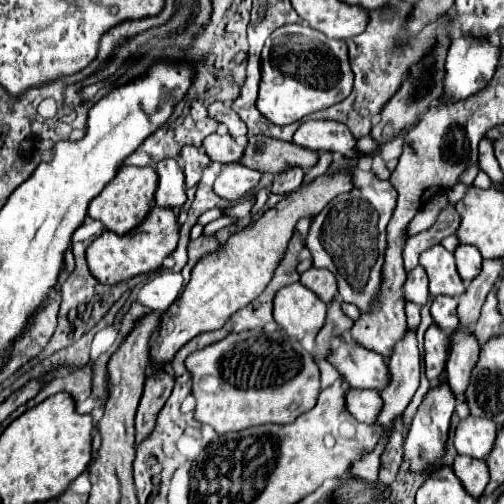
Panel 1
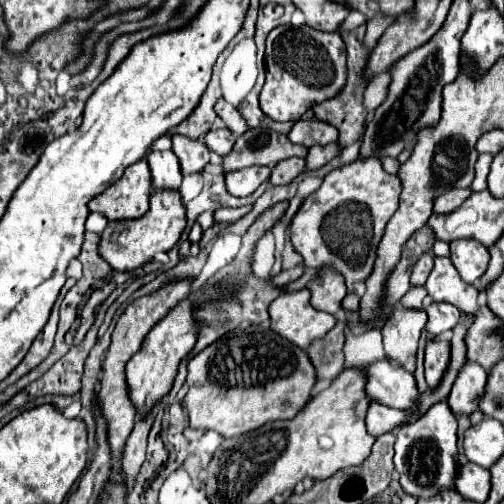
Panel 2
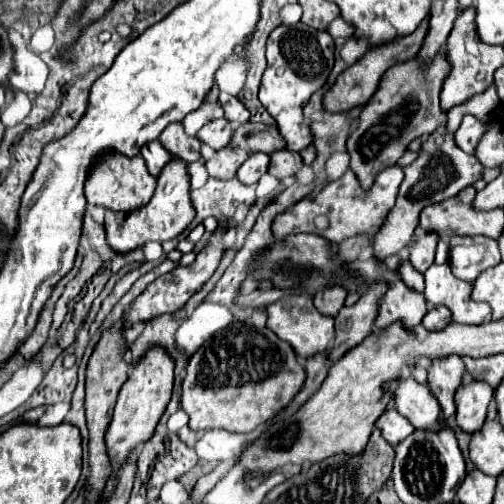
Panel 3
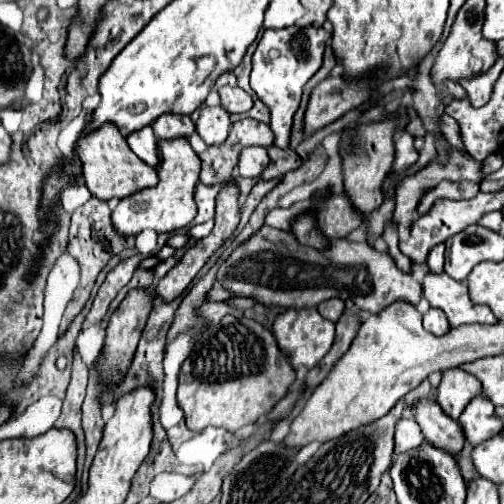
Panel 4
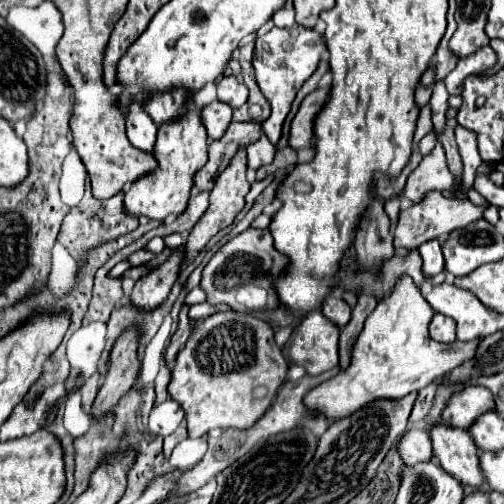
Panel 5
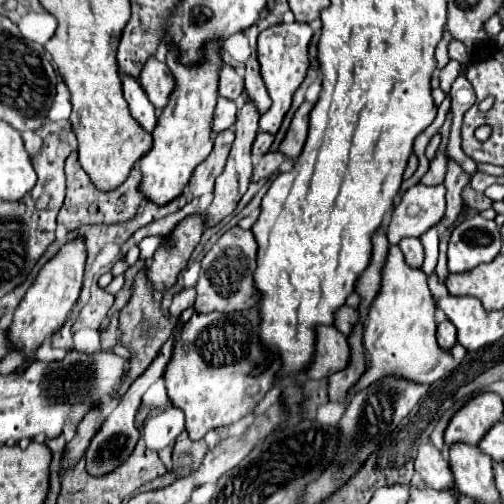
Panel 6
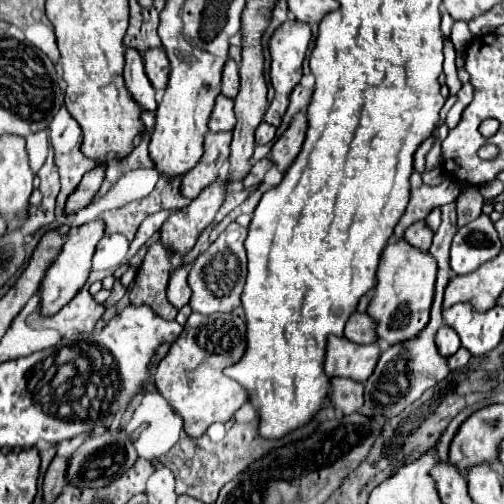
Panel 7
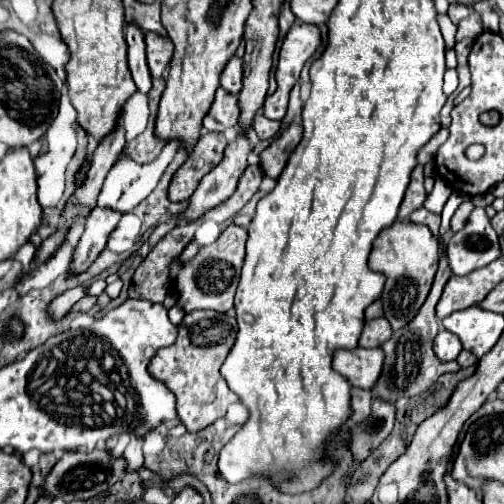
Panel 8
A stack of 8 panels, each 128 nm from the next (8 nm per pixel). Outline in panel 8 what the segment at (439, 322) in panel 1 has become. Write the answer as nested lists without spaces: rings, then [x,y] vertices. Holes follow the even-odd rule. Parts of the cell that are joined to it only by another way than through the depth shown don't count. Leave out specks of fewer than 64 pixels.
[[[442,328],[438,332],[438,336],[434,338],[434,352],[442,362],[450,362],[450,360],[458,358],[458,354],[462,352],[462,344],[460,344],[458,336],[452,336],[450,332],[446,332]]]

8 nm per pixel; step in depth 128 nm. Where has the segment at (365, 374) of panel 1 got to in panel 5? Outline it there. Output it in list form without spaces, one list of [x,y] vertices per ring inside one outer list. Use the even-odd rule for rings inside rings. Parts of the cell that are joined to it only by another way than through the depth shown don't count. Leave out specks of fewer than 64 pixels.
[[[438,424],[432,432],[432,448],[436,462],[450,474],[474,490],[484,484],[484,474],[480,472],[480,456],[478,448],[470,436],[460,428],[450,428],[446,424]]]

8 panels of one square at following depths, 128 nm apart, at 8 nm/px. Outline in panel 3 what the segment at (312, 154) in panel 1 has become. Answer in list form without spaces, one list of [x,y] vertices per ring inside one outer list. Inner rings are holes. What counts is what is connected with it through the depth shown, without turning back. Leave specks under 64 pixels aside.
[[[256,122],[240,124],[240,128],[236,128],[232,134],[230,144],[216,150],[214,156],[206,160],[208,176],[218,180],[234,178],[242,162],[252,152],[272,154],[274,150],[280,150],[280,148],[284,148],[284,138],[280,136],[276,126],[266,126]]]

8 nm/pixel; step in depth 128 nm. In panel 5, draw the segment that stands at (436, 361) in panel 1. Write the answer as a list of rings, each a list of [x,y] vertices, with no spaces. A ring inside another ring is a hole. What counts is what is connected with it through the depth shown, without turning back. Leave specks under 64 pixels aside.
[[[470,386],[450,398],[442,412],[442,422],[452,428],[470,430],[472,424],[486,412],[492,412],[492,394],[488,388]]]

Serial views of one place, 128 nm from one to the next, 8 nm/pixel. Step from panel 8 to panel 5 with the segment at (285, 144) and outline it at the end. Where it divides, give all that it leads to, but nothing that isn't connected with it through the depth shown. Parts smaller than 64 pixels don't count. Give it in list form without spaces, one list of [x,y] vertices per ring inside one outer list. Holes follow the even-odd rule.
[[[314,90],[312,94],[308,94],[304,98],[304,102],[300,104],[298,114],[292,120],[290,126],[290,148],[300,150],[300,148],[308,148],[312,142],[312,134],[314,134],[314,118],[320,112],[320,108],[324,106],[328,98],[328,90]]]

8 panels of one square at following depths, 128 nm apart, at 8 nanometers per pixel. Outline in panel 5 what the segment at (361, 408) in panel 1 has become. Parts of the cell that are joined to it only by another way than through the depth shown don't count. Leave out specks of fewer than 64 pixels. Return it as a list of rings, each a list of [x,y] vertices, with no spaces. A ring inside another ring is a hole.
[[[420,428],[406,430],[404,436],[400,438],[398,448],[406,466],[432,460],[432,440],[426,430],[420,430]]]

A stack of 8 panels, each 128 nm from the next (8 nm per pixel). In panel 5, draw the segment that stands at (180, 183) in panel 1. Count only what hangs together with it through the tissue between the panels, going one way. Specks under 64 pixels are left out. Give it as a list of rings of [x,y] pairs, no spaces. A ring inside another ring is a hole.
[[[132,104],[132,112],[128,112],[126,116],[126,134],[130,144],[144,152],[152,152],[156,130],[158,128],[156,124],[152,124],[152,118],[148,116],[148,112],[140,108],[140,104]]]

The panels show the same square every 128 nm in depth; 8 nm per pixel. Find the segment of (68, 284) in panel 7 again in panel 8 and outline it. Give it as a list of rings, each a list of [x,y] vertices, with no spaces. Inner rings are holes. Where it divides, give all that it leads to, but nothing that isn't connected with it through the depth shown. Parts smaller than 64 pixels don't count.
[[[96,206],[90,212],[88,222],[86,222],[86,230],[76,246],[76,252],[74,252],[74,260],[72,260],[74,272],[86,270],[92,264],[92,260],[104,250],[108,236],[112,234],[112,230],[120,222],[120,218],[122,218],[122,214],[112,212],[112,208]]]

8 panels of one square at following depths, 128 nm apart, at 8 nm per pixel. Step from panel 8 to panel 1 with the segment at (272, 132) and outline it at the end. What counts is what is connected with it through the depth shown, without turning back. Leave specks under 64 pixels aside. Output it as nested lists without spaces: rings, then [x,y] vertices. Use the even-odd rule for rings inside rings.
[[[224,164],[222,174],[214,182],[214,192],[226,200],[240,200],[248,196],[260,182],[262,174],[242,164]]]

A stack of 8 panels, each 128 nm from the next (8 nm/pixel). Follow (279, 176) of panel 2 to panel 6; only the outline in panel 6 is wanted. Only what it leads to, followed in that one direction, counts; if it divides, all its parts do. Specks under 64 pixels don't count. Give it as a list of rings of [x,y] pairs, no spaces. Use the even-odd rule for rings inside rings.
[[[268,152],[268,154],[264,154],[264,156],[254,164],[252,182],[258,182],[260,178],[268,178],[268,176],[272,176],[284,160],[286,160],[286,156],[280,154],[280,152]]]

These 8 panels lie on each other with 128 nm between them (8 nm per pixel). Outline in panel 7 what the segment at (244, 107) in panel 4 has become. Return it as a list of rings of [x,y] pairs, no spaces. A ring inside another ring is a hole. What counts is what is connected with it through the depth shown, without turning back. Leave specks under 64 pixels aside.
[[[228,60],[222,72],[222,94],[228,98],[236,98],[240,88],[240,76],[238,76],[238,64],[234,60]]]

